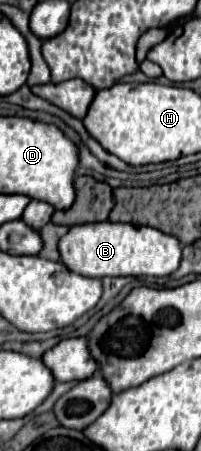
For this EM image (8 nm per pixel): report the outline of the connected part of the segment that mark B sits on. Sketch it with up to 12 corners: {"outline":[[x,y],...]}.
{"outline":[[122,222],[72,226],[58,242],[76,274],[168,276],[182,244]]}

